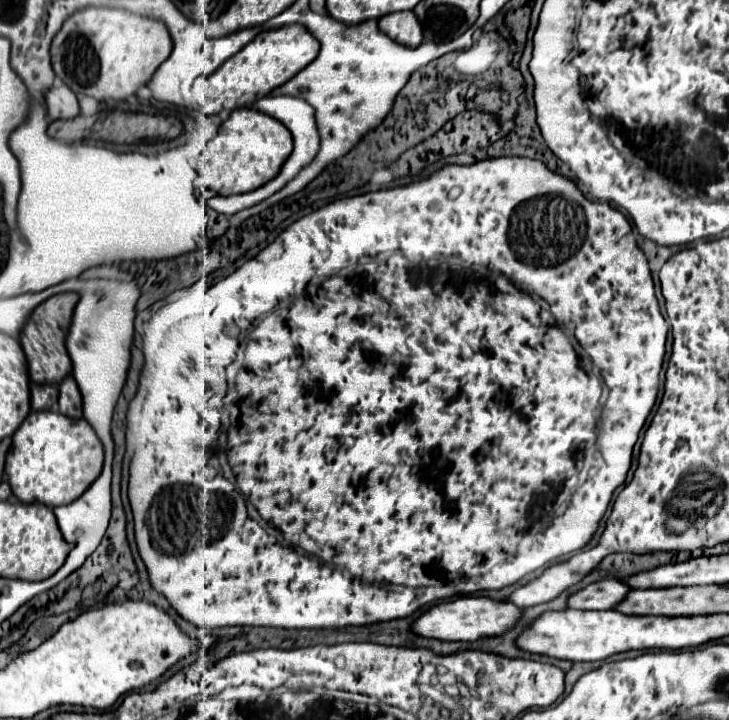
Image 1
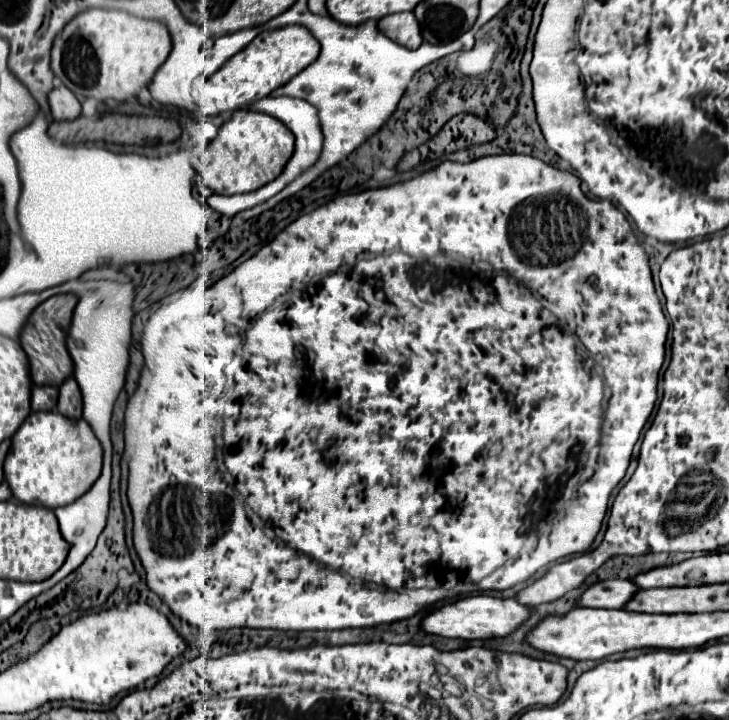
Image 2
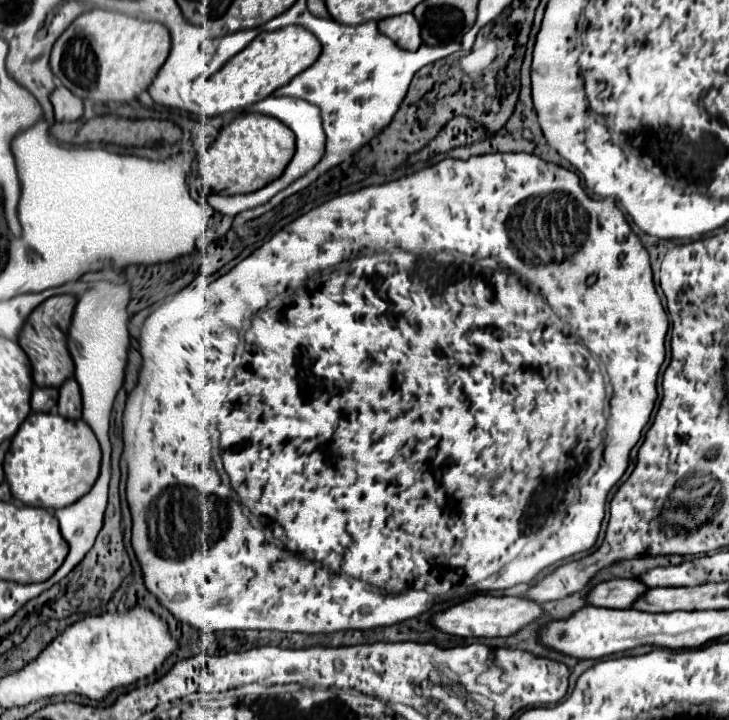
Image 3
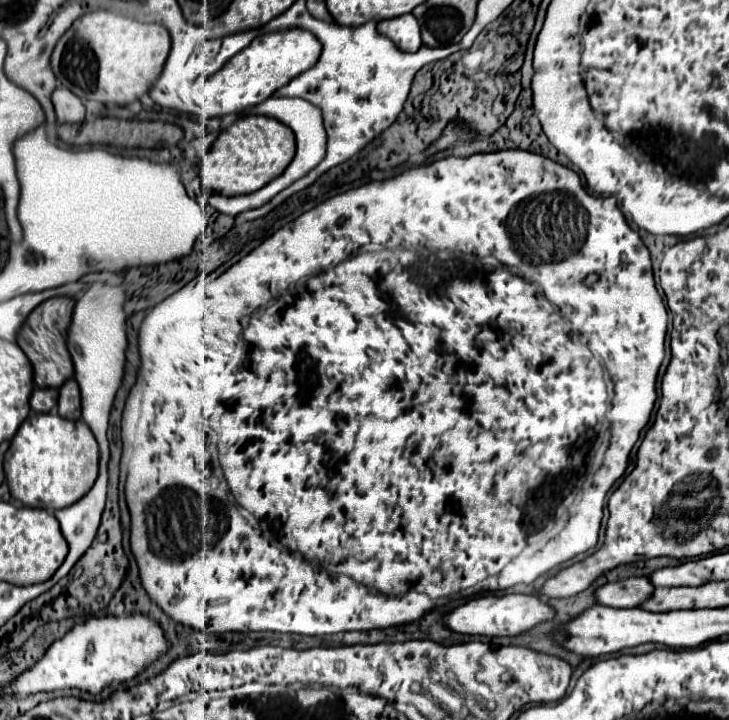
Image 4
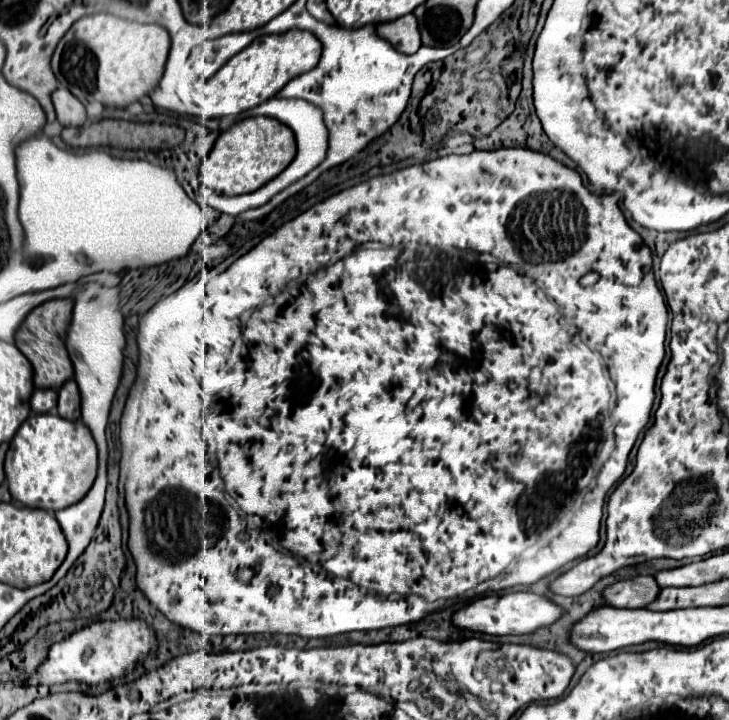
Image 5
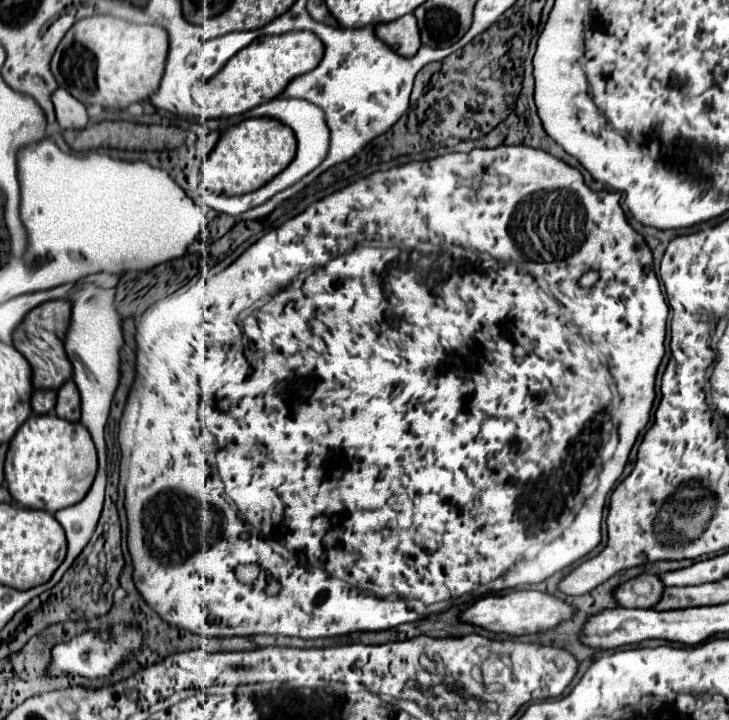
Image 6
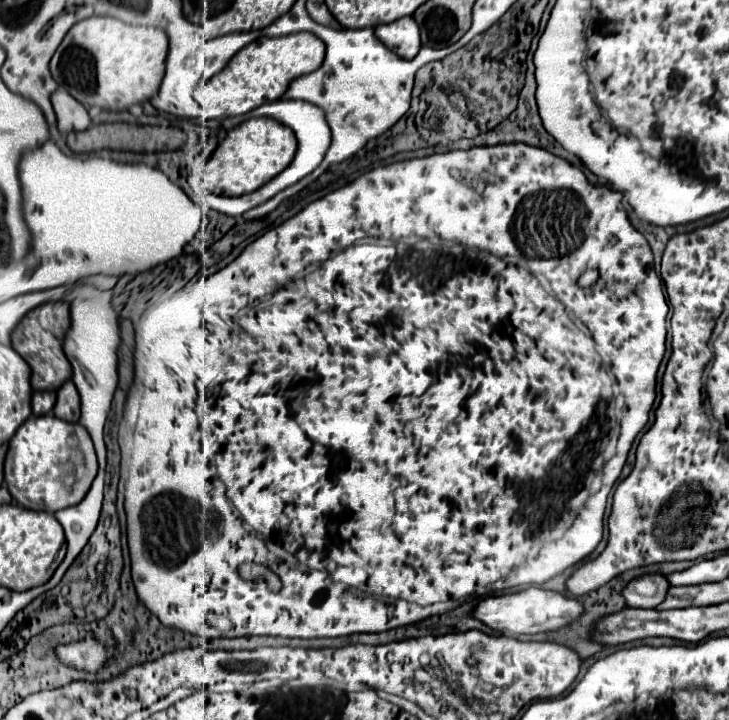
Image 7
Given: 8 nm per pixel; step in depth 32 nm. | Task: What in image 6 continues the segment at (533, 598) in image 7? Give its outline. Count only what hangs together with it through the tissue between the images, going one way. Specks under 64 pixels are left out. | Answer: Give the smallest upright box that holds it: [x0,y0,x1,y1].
[460,590,574,636]

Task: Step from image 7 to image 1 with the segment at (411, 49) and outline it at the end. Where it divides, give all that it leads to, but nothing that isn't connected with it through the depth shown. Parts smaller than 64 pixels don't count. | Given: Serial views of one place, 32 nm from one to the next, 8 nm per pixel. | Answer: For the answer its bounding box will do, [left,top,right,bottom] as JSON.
[378,12,422,48]

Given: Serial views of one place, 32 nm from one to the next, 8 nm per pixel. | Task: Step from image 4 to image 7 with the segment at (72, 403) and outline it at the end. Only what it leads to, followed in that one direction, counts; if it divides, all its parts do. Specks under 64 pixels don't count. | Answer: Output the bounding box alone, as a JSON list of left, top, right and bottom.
[54,380,80,422]

